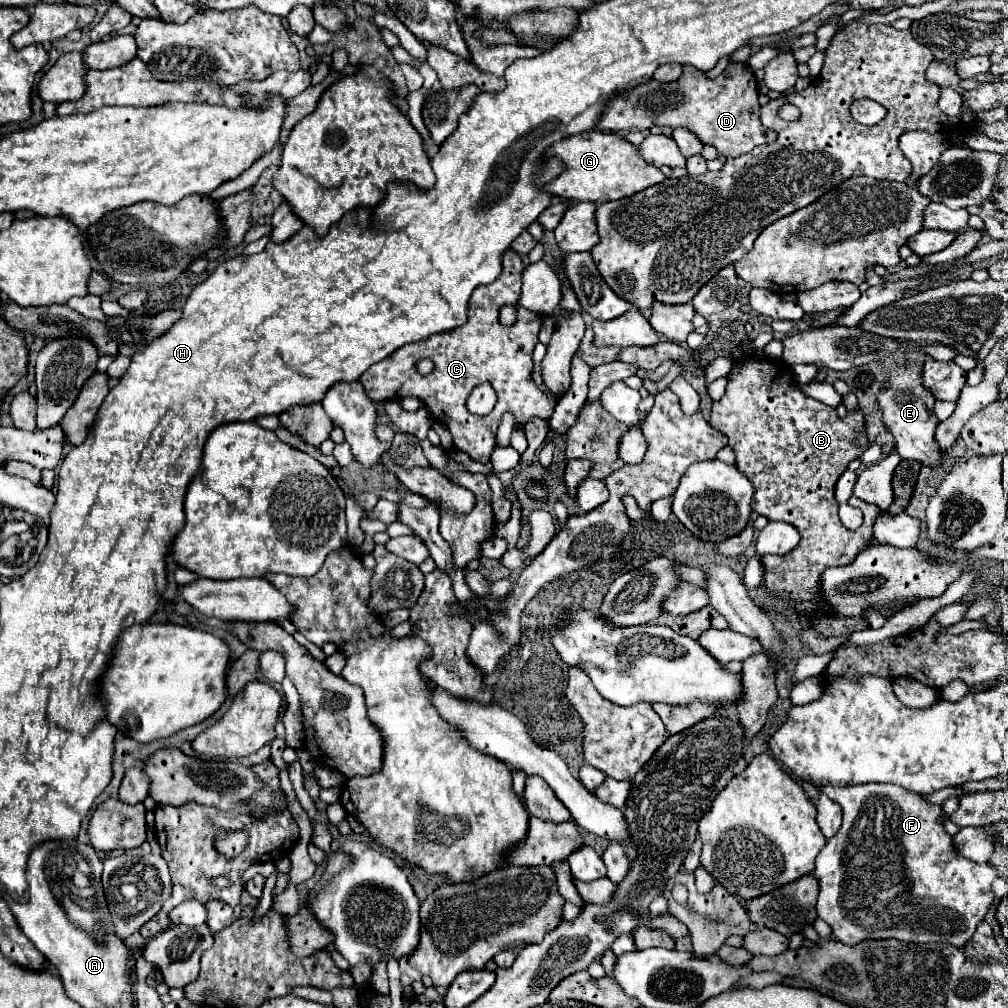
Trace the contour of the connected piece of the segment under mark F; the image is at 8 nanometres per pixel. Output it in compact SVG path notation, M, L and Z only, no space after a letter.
M867 783L843 789L823 787L823 793L843 809L843 825L821 849L813 871L819 879L817 915L831 925L837 941L855 945L865 939L893 937L913 943L939 939L949 945L965 945L993 903L991 885L999 873L989 863L977 865L953 851L953 839L941 825L941 805L929 805L921 795L891 783Z

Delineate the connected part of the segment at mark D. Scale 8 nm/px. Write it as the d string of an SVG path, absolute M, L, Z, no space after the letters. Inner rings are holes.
M729 63L727 69L715 79L707 77L703 71L691 65L683 65L681 77L671 83L649 79L639 87L621 91L603 109L603 115L599 117L595 131L647 131L653 125L671 129L685 127L703 145L715 145L719 155L727 159L739 157L757 145L773 143L777 139L777 135L771 129L765 129L759 121L757 95L757 81L747 63Z

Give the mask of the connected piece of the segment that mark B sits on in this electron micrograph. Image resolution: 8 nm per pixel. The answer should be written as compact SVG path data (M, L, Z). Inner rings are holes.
M741 357L729 373L725 395L711 407L709 423L729 439L729 447L737 455L735 467L745 473L755 487L753 513L769 521L793 523L801 533L801 545L789 555L759 557L765 573L765 589L781 597L781 601L801 617L807 617L819 635L827 639L847 637L853 631L869 629L869 621L863 615L845 617L837 611L829 611L821 595L821 575L829 567L853 563L855 557L871 545L875 519L885 515L885 509L869 505L856 496L849 499L849 505L863 511L863 525L857 531L849 531L837 515L835 483L847 465L867 449L863 413L859 409L839 419L833 407L805 397L795 387L791 371L785 369L789 369L789 365L783 359ZM853 437L859 439L861 447L853 445Z

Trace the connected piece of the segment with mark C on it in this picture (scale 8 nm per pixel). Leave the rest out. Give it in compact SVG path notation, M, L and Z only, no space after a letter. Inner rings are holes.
M507 249L503 253L503 271L501 275L489 283L479 285L471 299L469 299L469 313L467 323L443 335L433 335L423 343L411 343L395 351L395 355L383 359L381 363L371 365L363 375L361 383L367 395L375 403L383 401L399 401L403 397L417 397L429 409L433 421L443 423L449 427L453 435L453 449L467 453L471 459L479 463L489 463L497 427L505 413L513 413L515 425L523 427L531 417L549 419L559 398L548 397L531 379L531 355L537 343L537 333L541 327L541 315L519 307L519 293L521 293L521 273L525 265L521 257ZM511 305L517 311L517 321L511 325L501 325L499 311L501 307ZM421 359L431 359L435 369L429 375L421 375L417 371L417 363ZM481 383L491 383L497 393L495 409L485 415L469 415L465 401L473 387Z

